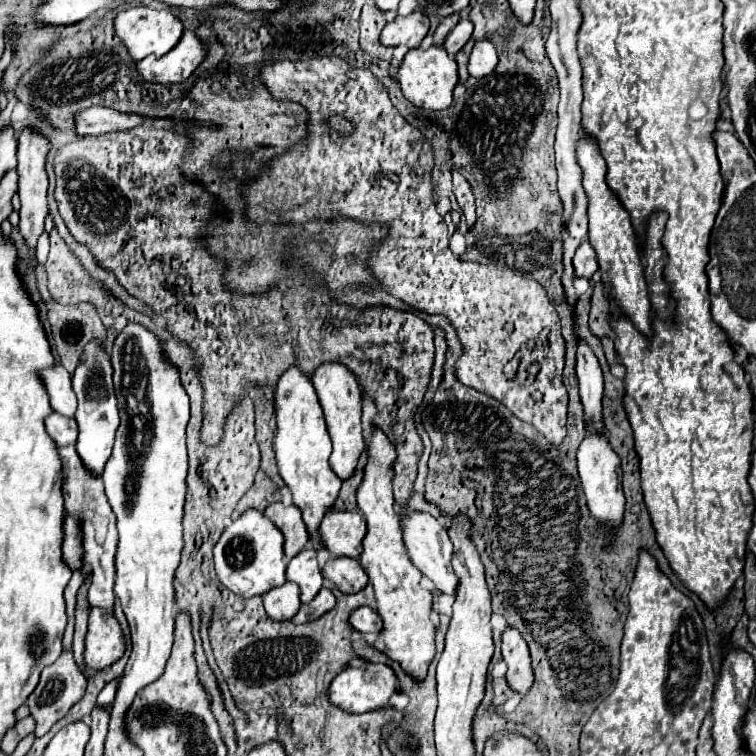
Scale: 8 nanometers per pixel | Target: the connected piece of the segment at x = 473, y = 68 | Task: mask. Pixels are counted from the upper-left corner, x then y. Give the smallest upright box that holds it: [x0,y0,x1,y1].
[468,40,498,78]

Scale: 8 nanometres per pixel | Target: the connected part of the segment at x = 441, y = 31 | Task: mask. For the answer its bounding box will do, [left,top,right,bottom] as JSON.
[434,16,460,46]

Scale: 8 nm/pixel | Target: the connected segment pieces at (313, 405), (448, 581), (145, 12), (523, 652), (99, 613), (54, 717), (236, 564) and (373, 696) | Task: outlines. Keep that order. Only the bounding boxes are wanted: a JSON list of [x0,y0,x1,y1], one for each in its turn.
[[274,364,342,548],[398,506,458,594],[114,4,184,62],[502,626,532,694],[84,608,126,670],[28,652,86,736],[214,508,286,598],[330,664,398,714]]

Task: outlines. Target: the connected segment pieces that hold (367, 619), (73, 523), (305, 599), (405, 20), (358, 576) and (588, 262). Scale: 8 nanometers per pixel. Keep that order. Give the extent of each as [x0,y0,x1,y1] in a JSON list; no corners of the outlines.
[[350,606,382,634],[62,514,84,570],[288,548,322,604],[380,10,430,48],[322,558,368,594],[572,240,598,278]]

